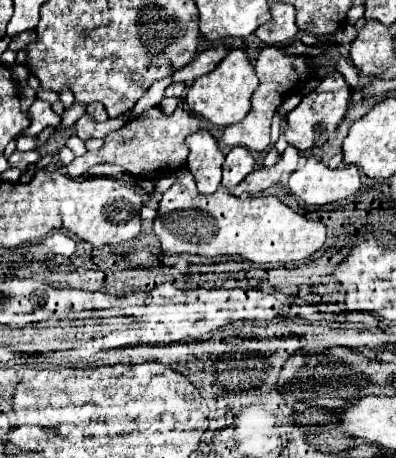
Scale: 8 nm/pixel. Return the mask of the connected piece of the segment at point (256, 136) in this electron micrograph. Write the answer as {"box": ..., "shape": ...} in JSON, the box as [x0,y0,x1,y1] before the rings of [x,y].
{"box":[221,46,333,152],"shape":[[[265,46],[255,60],[255,70],[259,76],[259,88],[257,94],[253,94],[253,106],[251,106],[251,114],[247,114],[245,120],[241,120],[239,124],[233,124],[229,128],[225,128],[221,142],[229,148],[235,146],[243,146],[251,152],[263,152],[267,150],[267,146],[271,144],[271,120],[275,110],[279,108],[279,104],[283,102],[285,96],[289,96],[291,92],[297,92],[301,82],[305,84],[313,72],[317,72],[319,68],[327,68],[333,62],[327,58],[311,58],[311,56],[301,56],[301,54],[287,54],[283,48],[277,46]]]}

